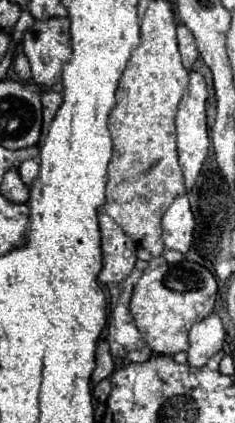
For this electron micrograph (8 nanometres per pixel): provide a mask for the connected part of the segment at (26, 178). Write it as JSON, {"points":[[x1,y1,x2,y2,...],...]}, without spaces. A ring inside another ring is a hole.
{"points":[[39,158,25,160,25,162,23,162,23,164,17,168,19,178,21,178,21,182,23,182,27,188,31,188,31,186,33,186,33,182,39,178,39,170,41,170]]}

